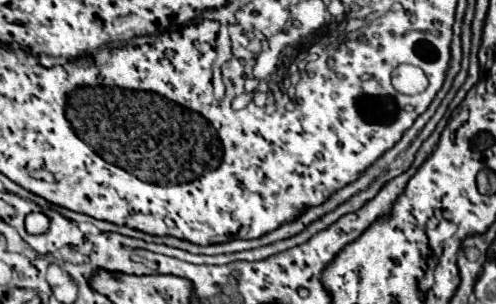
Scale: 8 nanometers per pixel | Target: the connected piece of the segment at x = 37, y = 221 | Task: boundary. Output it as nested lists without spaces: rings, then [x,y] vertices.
[[[30,213],[26,215],[26,231],[30,235],[42,235],[48,231],[50,219],[44,213]]]

